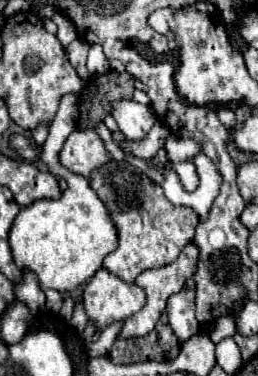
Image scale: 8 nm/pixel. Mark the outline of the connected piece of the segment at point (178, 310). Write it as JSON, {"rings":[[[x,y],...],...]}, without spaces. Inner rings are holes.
{"rings":[[[188,285],[184,291],[172,295],[168,299],[166,313],[170,317],[170,325],[180,339],[180,343],[200,333],[200,323],[194,317],[194,287]]]}

